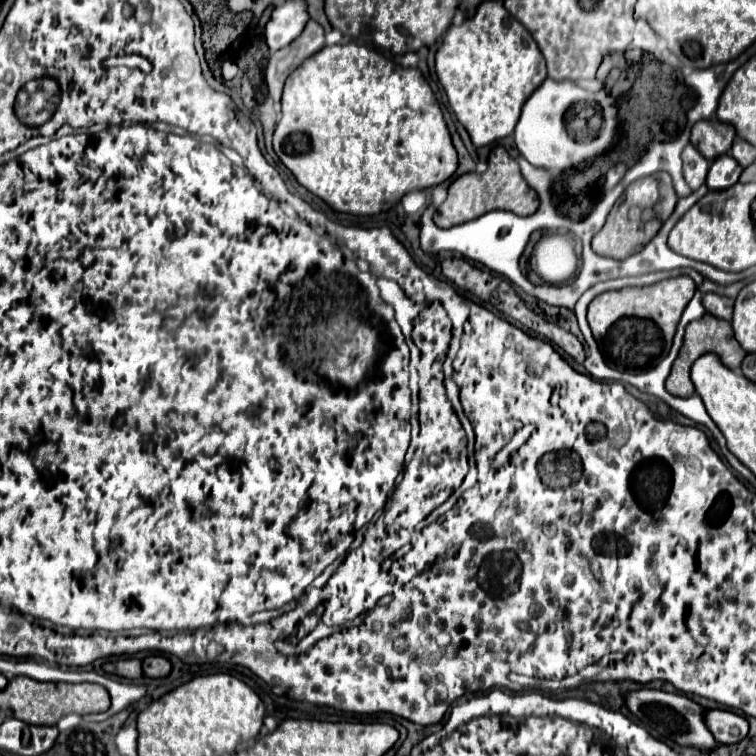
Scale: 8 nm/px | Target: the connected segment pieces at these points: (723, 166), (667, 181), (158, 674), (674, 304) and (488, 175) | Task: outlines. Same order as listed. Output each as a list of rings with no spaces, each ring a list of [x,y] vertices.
[[[723,154],[721,158],[715,158],[711,162],[711,168],[709,168],[709,174],[707,174],[707,186],[711,190],[727,190],[733,184],[737,184],[741,170],[743,168],[735,162],[733,156]]]
[[[657,172],[653,176],[633,182],[623,192],[619,202],[613,206],[613,210],[609,212],[605,226],[593,236],[591,248],[599,256],[615,258],[615,260],[623,260],[623,258],[639,252],[663,226],[663,216],[665,216],[663,210],[667,210],[667,218],[669,218],[675,204],[677,204],[677,194],[673,190],[671,176],[667,172]]]
[[[149,656],[143,660],[143,672],[149,678],[165,678],[171,672],[171,662],[163,656]]]
[[[677,276],[651,286],[603,292],[593,298],[589,304],[587,320],[605,362],[619,372],[629,374],[641,374],[653,368],[661,358],[665,358],[665,354],[669,354],[675,328],[693,294],[695,282],[689,276]]]
[[[497,146],[489,156],[487,172],[463,174],[449,186],[447,200],[435,212],[435,224],[439,228],[451,228],[451,226],[459,226],[463,222],[475,220],[481,214],[491,212],[491,210],[507,210],[507,212],[513,212],[519,216],[531,216],[537,208],[539,208],[539,196],[523,180],[521,172],[519,172],[519,164],[507,154],[507,150],[503,146]]]

